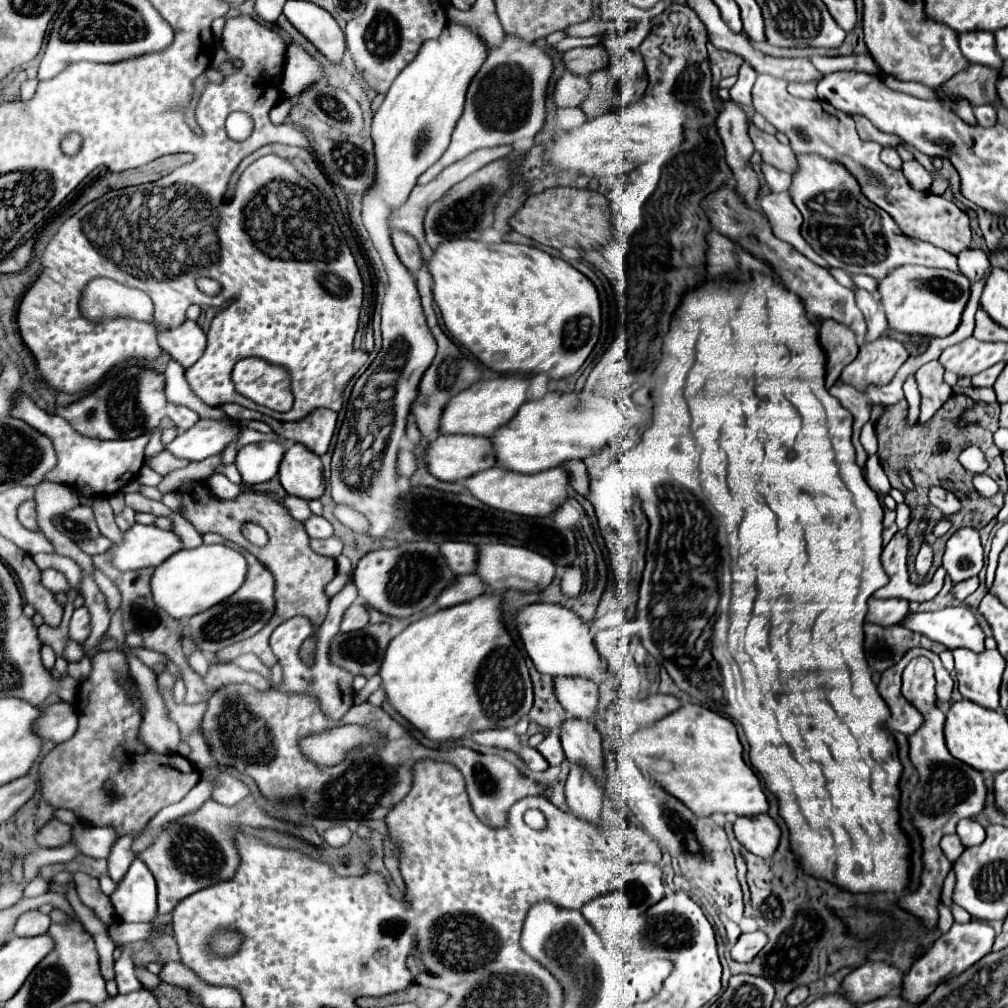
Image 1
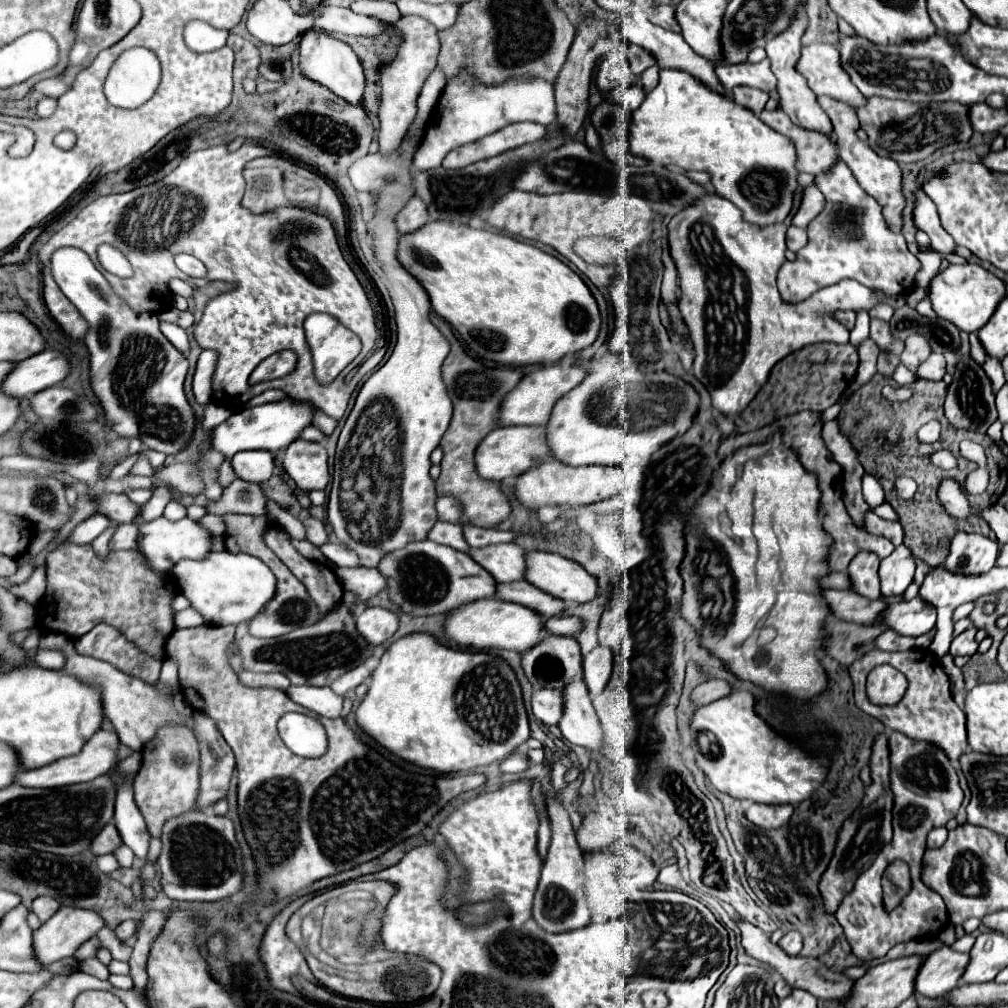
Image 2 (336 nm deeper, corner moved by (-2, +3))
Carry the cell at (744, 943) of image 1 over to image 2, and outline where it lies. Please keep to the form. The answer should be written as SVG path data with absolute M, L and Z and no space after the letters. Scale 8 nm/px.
M786 932L786 936L782 936L782 940L778 942L778 946L786 954L790 954L790 956L800 954L800 950L802 950L802 936L800 936L800 932Z

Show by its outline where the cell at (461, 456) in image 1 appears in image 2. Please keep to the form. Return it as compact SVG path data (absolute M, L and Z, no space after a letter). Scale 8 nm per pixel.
M506 426L496 428L490 434L484 436L484 440L478 444L474 452L474 464L476 472L484 480L500 482L510 476L518 476L524 470L538 466L550 458L546 438L544 438L544 426Z

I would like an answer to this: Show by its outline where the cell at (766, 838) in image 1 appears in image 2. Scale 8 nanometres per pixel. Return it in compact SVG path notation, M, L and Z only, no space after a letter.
M748 804L746 808L746 818L758 828L766 830L776 830L784 826L790 816L792 816L792 806L790 804L780 804L780 806L758 806L758 804Z

